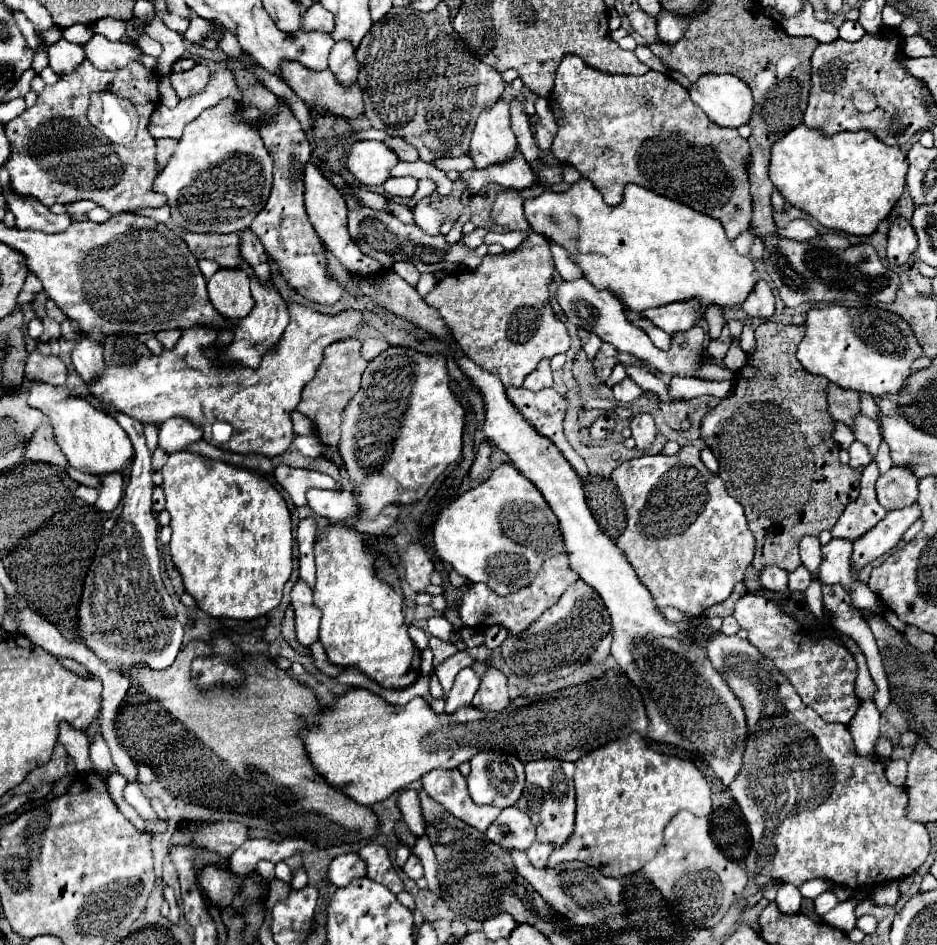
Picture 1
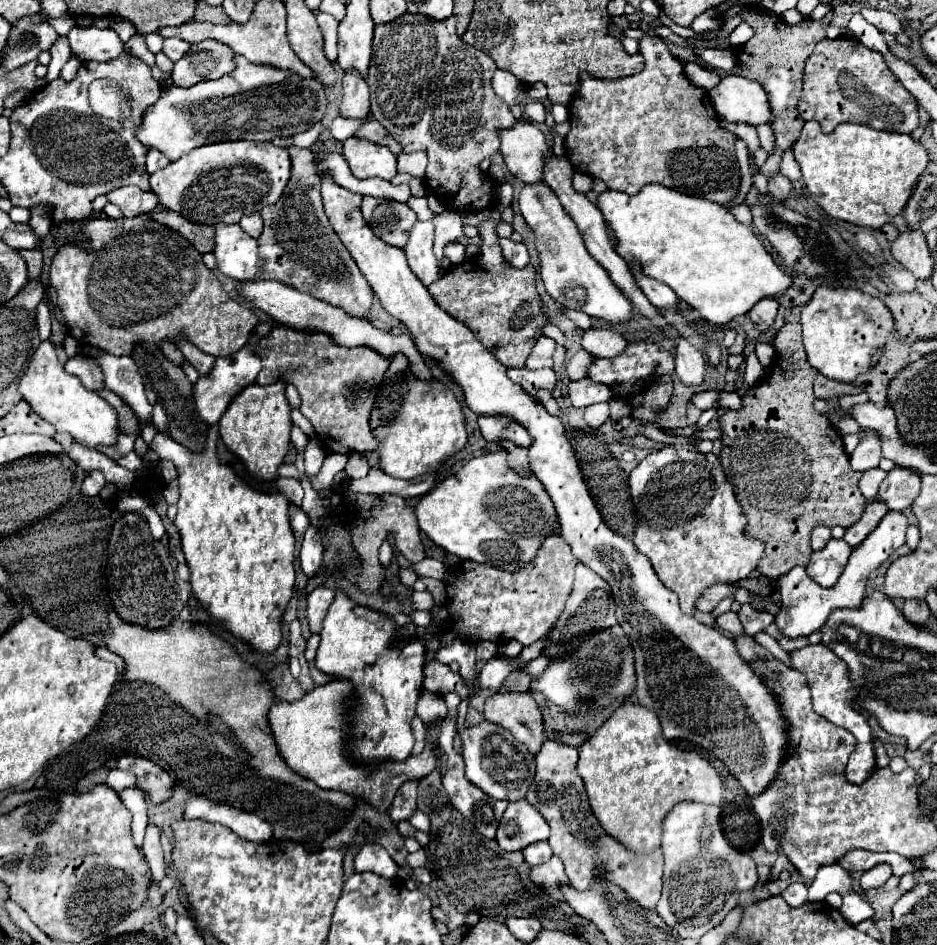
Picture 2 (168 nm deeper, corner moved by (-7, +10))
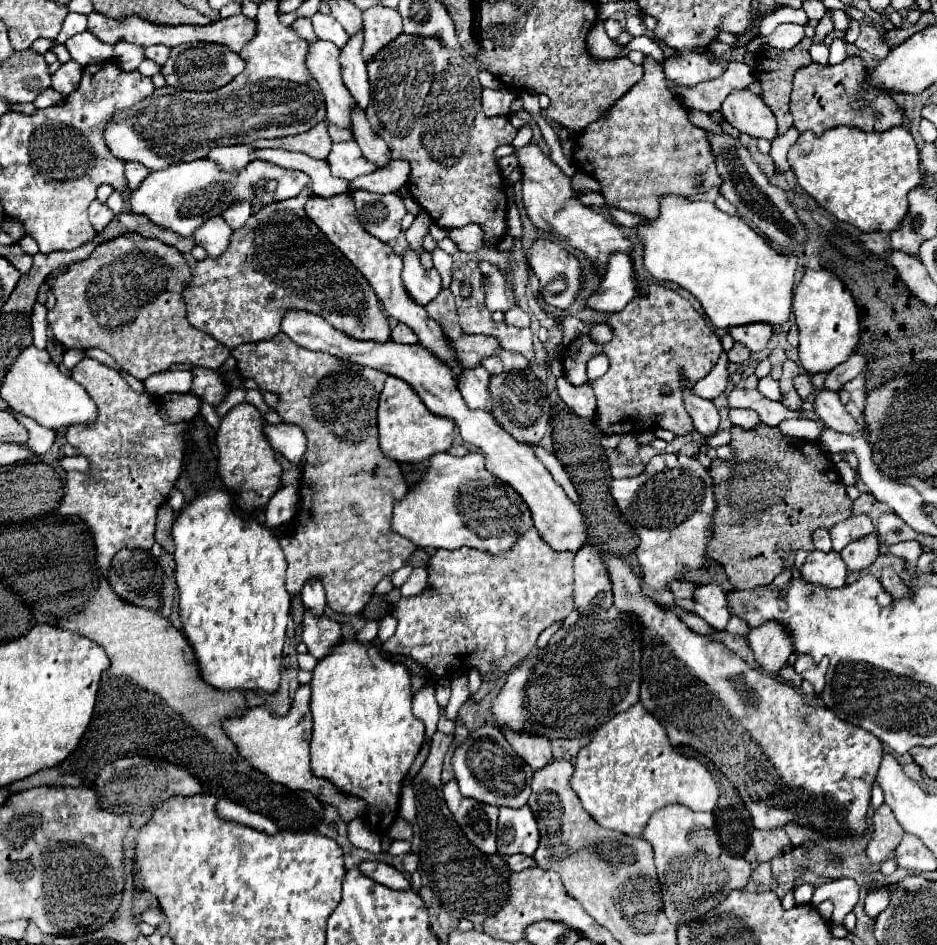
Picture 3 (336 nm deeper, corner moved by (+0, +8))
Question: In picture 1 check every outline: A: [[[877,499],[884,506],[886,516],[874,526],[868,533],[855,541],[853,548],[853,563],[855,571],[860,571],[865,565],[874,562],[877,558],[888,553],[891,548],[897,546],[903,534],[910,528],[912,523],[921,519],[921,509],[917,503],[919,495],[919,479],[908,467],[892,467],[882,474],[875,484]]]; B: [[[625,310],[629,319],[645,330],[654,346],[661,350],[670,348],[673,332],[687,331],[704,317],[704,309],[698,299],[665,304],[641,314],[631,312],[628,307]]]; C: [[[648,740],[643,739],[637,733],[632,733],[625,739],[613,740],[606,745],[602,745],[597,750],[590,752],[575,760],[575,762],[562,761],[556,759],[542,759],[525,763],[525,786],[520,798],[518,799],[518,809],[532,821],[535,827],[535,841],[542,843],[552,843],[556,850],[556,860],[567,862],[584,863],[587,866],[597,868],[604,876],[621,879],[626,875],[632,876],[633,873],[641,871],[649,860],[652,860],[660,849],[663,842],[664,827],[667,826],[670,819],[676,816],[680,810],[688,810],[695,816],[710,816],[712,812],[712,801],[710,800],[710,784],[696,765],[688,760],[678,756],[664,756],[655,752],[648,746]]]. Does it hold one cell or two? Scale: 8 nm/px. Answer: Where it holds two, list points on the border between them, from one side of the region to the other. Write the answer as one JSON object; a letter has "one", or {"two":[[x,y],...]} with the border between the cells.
{"A":{"two":[[916,503],[910,503],[906,506],[887,511]]},"B":{"two":[[640,314],[655,325],[670,335]]},"C":{"two":[[575,762],[572,775],[574,788],[574,822],[572,833],[554,847]]}}

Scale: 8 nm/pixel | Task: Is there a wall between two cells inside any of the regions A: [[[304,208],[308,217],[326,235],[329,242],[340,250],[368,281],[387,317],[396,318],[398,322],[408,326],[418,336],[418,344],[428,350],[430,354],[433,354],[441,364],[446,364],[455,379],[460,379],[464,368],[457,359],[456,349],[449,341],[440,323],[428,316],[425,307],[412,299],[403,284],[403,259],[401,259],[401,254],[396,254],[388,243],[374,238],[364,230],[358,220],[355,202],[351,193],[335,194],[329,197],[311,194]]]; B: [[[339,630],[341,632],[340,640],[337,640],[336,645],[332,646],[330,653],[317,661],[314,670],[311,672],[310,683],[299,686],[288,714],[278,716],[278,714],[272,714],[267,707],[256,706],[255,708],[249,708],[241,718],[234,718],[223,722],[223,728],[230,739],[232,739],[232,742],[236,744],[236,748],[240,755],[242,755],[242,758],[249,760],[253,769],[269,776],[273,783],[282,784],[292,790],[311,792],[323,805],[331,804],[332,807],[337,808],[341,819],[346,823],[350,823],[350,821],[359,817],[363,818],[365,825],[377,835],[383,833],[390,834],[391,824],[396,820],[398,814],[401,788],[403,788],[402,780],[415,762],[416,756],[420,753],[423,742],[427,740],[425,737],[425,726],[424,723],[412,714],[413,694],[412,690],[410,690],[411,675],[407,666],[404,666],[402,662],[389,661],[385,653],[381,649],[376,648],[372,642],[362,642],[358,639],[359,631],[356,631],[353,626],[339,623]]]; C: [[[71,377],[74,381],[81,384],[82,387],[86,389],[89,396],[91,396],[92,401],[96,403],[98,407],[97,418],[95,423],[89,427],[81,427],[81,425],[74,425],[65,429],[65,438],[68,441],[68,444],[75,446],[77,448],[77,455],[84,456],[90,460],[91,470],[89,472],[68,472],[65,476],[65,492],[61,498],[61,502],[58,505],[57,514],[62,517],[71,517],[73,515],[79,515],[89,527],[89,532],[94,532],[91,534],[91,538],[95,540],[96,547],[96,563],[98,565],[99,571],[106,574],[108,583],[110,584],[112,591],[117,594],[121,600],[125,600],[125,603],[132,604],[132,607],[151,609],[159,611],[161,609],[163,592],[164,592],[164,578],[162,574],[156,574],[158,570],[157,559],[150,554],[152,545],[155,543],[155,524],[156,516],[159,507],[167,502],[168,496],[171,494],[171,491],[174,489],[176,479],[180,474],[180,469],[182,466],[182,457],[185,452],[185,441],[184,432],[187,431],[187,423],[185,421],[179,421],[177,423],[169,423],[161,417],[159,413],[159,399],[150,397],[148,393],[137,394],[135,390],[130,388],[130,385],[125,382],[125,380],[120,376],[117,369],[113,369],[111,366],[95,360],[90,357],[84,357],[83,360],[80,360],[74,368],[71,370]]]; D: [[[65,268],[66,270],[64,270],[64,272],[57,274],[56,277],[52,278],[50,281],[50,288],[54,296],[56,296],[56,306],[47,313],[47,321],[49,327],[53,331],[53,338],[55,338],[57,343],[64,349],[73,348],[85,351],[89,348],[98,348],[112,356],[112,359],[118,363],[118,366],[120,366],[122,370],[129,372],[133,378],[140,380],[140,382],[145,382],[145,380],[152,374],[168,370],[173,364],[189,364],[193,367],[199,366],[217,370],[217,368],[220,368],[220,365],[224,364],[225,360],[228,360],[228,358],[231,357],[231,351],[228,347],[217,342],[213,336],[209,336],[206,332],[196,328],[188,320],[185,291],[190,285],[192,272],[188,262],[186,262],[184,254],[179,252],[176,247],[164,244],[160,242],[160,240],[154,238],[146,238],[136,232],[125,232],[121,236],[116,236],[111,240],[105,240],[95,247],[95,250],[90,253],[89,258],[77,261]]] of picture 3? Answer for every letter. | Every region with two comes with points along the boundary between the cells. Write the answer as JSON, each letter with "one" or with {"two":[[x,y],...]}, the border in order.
{"A":"one","B":{"two":[[310,683],[310,768],[346,794],[360,797],[367,805],[363,818]]},"C":{"two":[[148,550],[123,546],[112,557],[106,573]]},"D":"one"}

